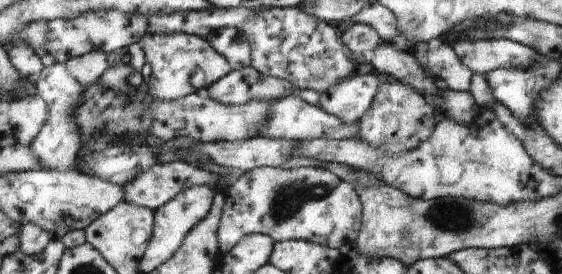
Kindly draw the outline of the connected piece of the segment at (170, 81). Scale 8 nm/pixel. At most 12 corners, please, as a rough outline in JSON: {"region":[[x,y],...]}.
{"region":[[153,33],[146,92],[177,100],[233,70],[207,39]]}

